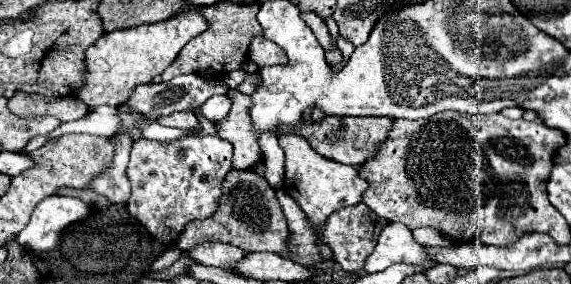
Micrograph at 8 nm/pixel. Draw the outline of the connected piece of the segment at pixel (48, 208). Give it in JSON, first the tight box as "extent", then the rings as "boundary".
{"extent":[18,195,88,251],"boundary":[[[50,195],[36,205],[28,225],[18,233],[18,243],[32,251],[50,251],[58,245],[62,229],[86,219],[88,211],[88,205],[78,197]]]}

